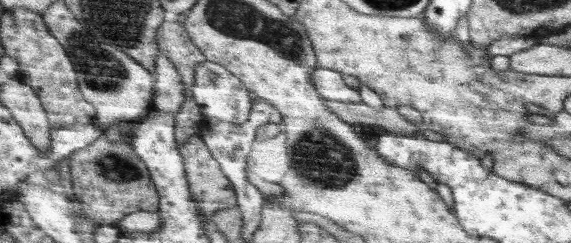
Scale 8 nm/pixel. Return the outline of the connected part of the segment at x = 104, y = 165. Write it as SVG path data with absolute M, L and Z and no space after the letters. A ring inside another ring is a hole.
M102 136L90 148L78 150L69 166L74 194L84 200L88 218L102 225L114 225L138 211L157 212L161 200L146 161L130 143L109 140Z

